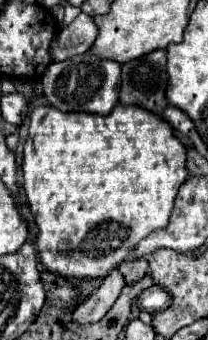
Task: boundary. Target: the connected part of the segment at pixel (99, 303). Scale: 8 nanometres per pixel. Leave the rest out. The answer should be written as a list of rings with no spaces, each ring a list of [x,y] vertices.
[[[112,271],[104,283],[100,285],[100,289],[78,309],[74,309],[74,323],[98,323],[114,305],[114,301],[118,299],[120,291],[124,287],[124,279],[120,275],[120,271]]]

